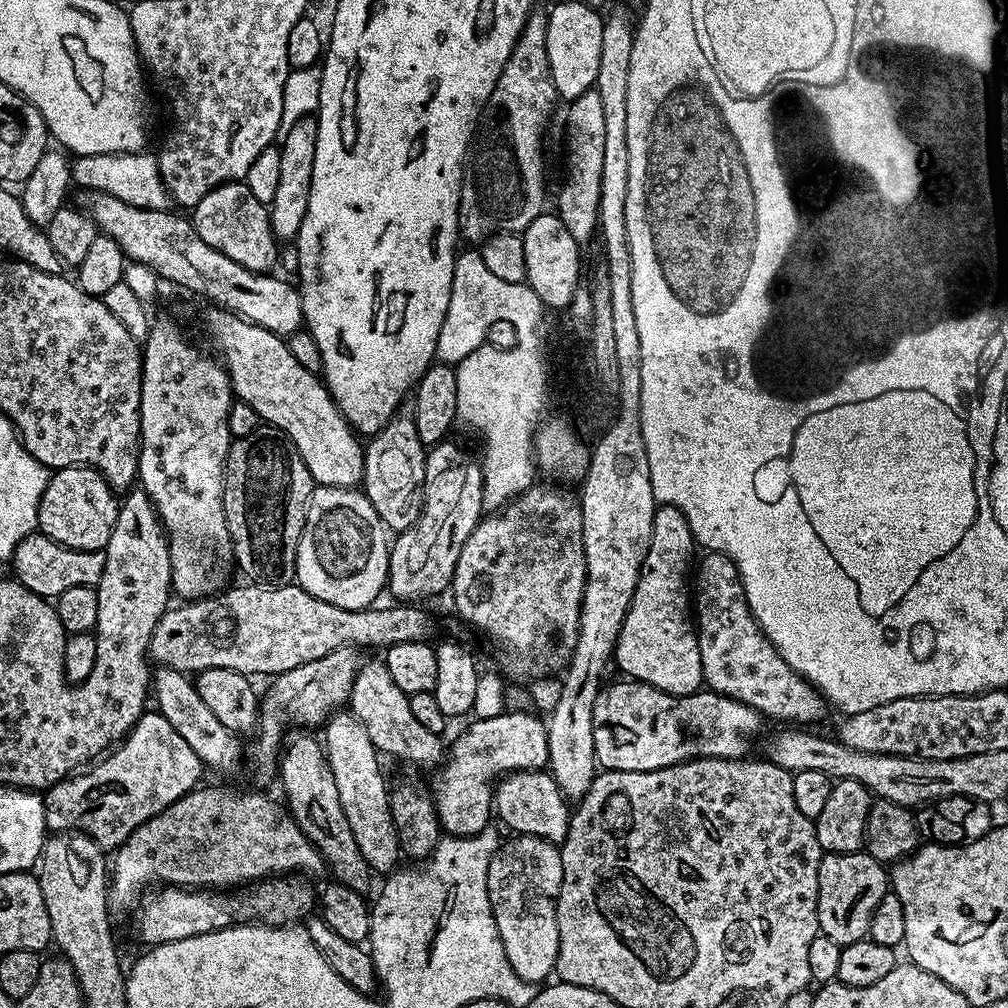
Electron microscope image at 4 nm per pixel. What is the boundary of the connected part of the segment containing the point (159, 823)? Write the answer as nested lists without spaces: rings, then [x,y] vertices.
[[[204,787],[163,808],[115,849],[116,857],[110,860],[110,900],[115,907],[135,905],[157,882],[181,888],[232,890],[268,877],[322,868],[319,852],[283,803],[275,804],[260,792]]]

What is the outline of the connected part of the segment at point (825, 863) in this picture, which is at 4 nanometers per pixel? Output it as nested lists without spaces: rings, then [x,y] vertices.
[[[867,850],[859,852],[824,852],[818,866],[818,922],[820,932],[841,946],[865,939],[870,928],[870,918],[878,910],[878,902],[890,890],[890,876],[885,865],[876,861]]]

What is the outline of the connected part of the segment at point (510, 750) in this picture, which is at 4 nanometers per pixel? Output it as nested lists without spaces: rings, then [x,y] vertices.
[[[528,710],[507,711],[501,716],[484,716],[481,720],[474,721],[453,744],[450,744],[446,759],[435,769],[436,777],[433,778],[432,784],[430,783],[430,791],[436,802],[440,827],[449,836],[476,836],[483,828],[489,827],[490,820],[484,813],[484,795],[487,792],[489,795],[490,785],[501,774],[517,770],[540,770],[548,763],[547,723],[543,719],[531,716],[531,711]]]

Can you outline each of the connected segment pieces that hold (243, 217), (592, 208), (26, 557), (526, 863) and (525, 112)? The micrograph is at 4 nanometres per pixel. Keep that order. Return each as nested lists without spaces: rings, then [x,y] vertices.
[[[233,182],[220,184],[217,188],[208,191],[206,198],[202,198],[202,202],[198,202],[198,206],[191,209],[190,219],[194,230],[198,230],[198,238],[202,238],[206,246],[214,246],[214,250],[226,254],[226,258],[234,258],[234,262],[238,262],[238,266],[246,266],[246,270],[268,274],[275,269],[272,267],[275,264],[277,267],[278,264],[278,241],[272,232],[272,223],[268,213],[269,209],[265,204],[258,202],[258,198],[250,194],[247,183]]]
[[[593,90],[571,101],[568,108],[568,177],[560,188],[560,221],[581,242],[598,232],[598,202],[602,186],[602,148],[606,142],[606,121],[602,118],[602,98]]]
[[[38,530],[31,536],[22,538],[22,542],[18,542],[10,561],[10,567],[16,571],[13,572],[15,579],[34,594],[45,598],[58,597],[62,594],[62,590],[71,590],[73,586],[91,588],[99,585],[105,566],[106,558],[103,552],[63,548],[58,542],[46,538]]]
[[[519,834],[511,838],[501,843],[488,864],[488,897],[510,966],[529,984],[539,985],[556,970],[556,899],[562,886],[562,858],[559,847],[549,840]]]
[[[540,10],[533,11],[484,105],[482,119],[466,160],[464,183],[460,186],[460,234],[465,241],[483,242],[498,232],[523,233],[524,228],[545,211],[544,127],[558,105],[556,87],[550,74],[550,58],[546,54],[547,25],[547,15]]]

